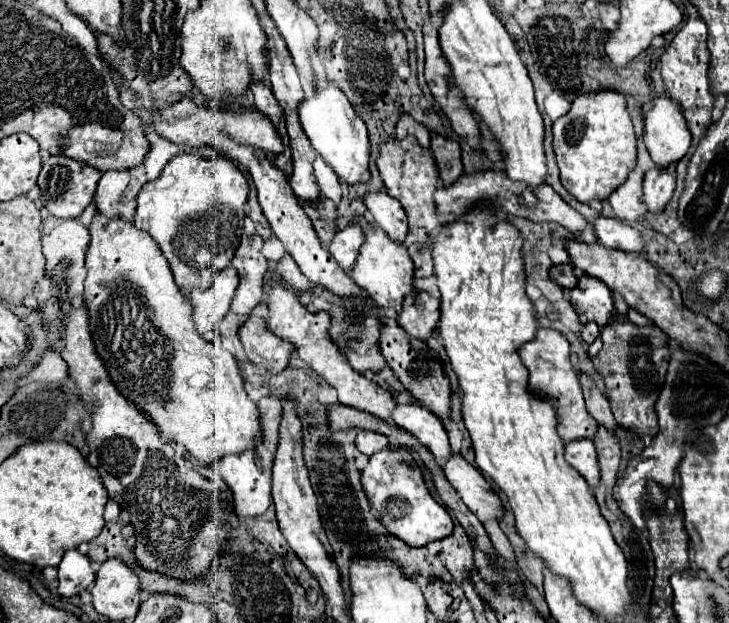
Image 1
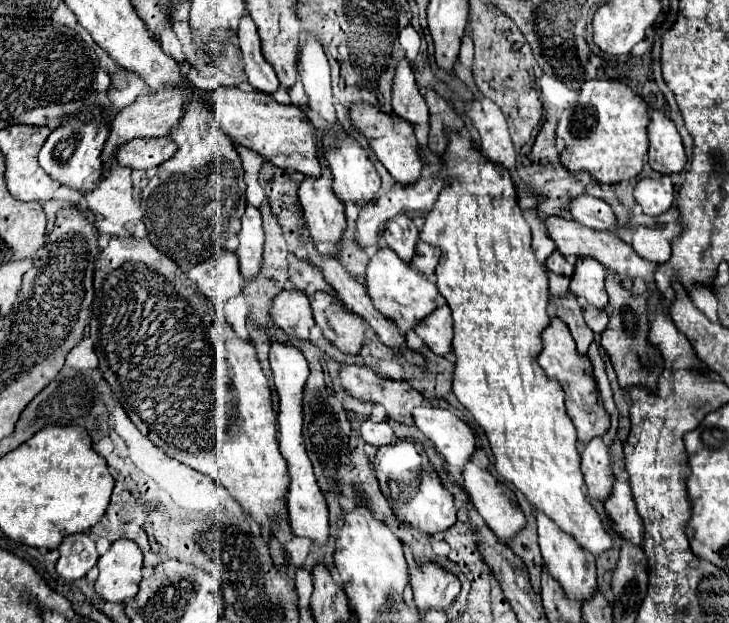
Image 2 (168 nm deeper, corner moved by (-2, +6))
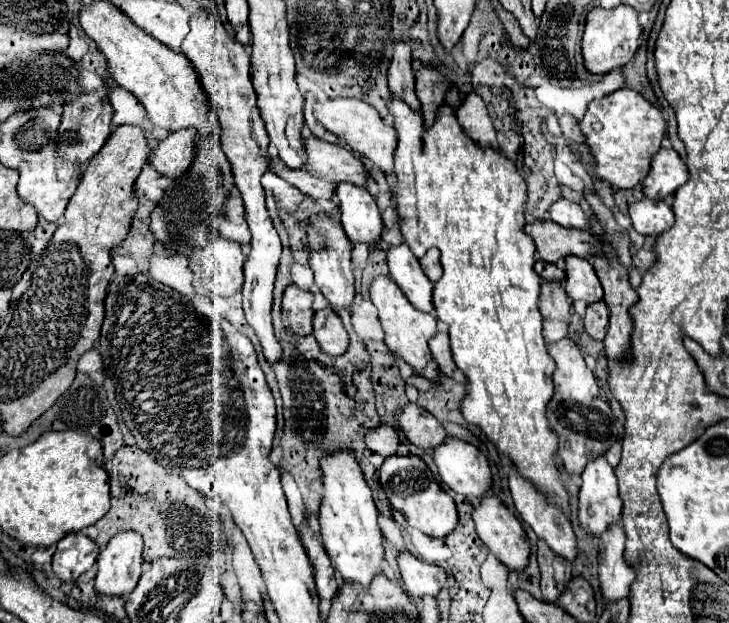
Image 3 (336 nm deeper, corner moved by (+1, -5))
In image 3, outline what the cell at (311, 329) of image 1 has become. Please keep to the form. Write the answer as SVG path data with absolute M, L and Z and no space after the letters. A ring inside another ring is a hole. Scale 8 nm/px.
M408 403L404 409L400 409L396 417L408 441L420 449L434 449L448 437L442 423L414 403Z

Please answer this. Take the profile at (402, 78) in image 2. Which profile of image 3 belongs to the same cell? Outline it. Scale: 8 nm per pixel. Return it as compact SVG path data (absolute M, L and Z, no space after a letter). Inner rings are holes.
M394 43L394 53L388 67L388 85L394 95L404 99L412 109L420 109L414 93L414 71L412 71L412 51L406 43Z

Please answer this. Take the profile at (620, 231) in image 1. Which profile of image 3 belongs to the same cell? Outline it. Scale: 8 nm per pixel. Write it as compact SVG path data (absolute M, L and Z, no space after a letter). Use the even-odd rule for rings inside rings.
M558 199L556 203L550 205L548 215L554 223L562 225L562 227L574 227L574 229L588 229L588 215L586 211L580 207L580 203L568 201L568 199Z

